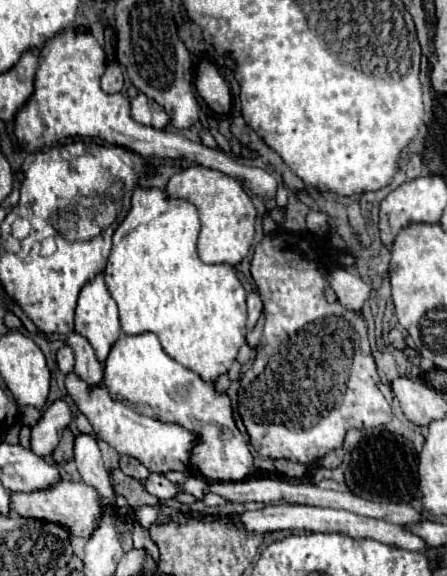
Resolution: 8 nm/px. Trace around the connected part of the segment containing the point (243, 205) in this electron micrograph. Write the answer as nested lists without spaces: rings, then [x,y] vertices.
[[[188,167],[176,175],[170,177],[166,185],[166,195],[174,199],[184,199],[196,205],[200,213],[200,237],[198,237],[198,247],[202,249],[202,261],[208,265],[236,265],[240,263],[252,245],[254,237],[254,221],[256,221],[256,209],[242,189],[242,185],[234,179],[228,177],[220,171],[208,169],[208,167]]]

